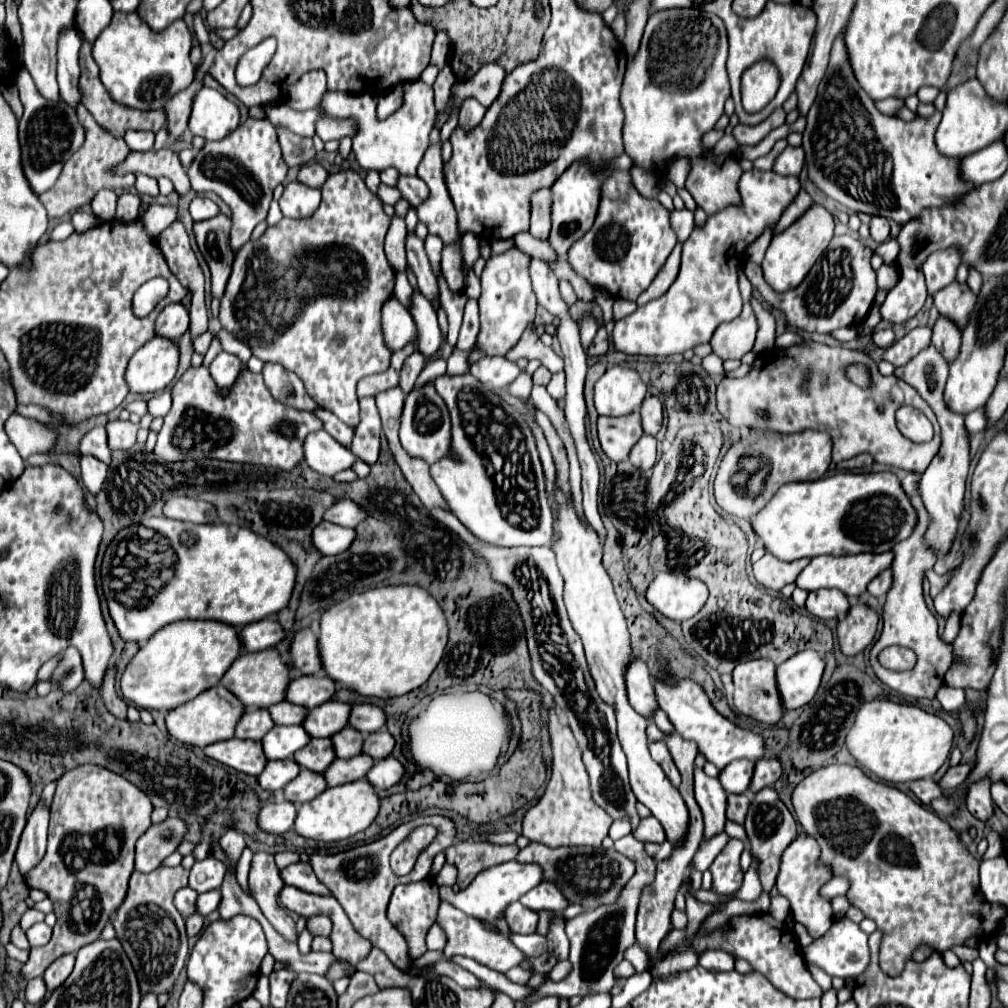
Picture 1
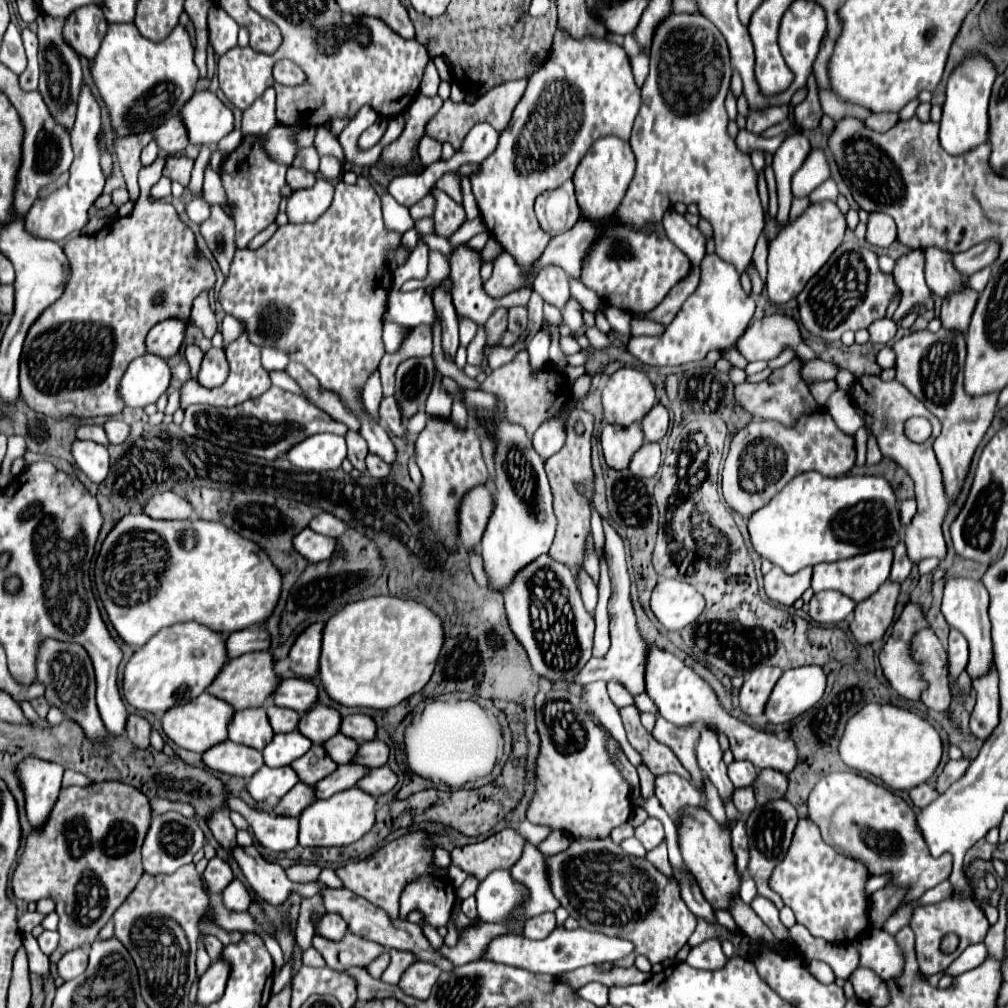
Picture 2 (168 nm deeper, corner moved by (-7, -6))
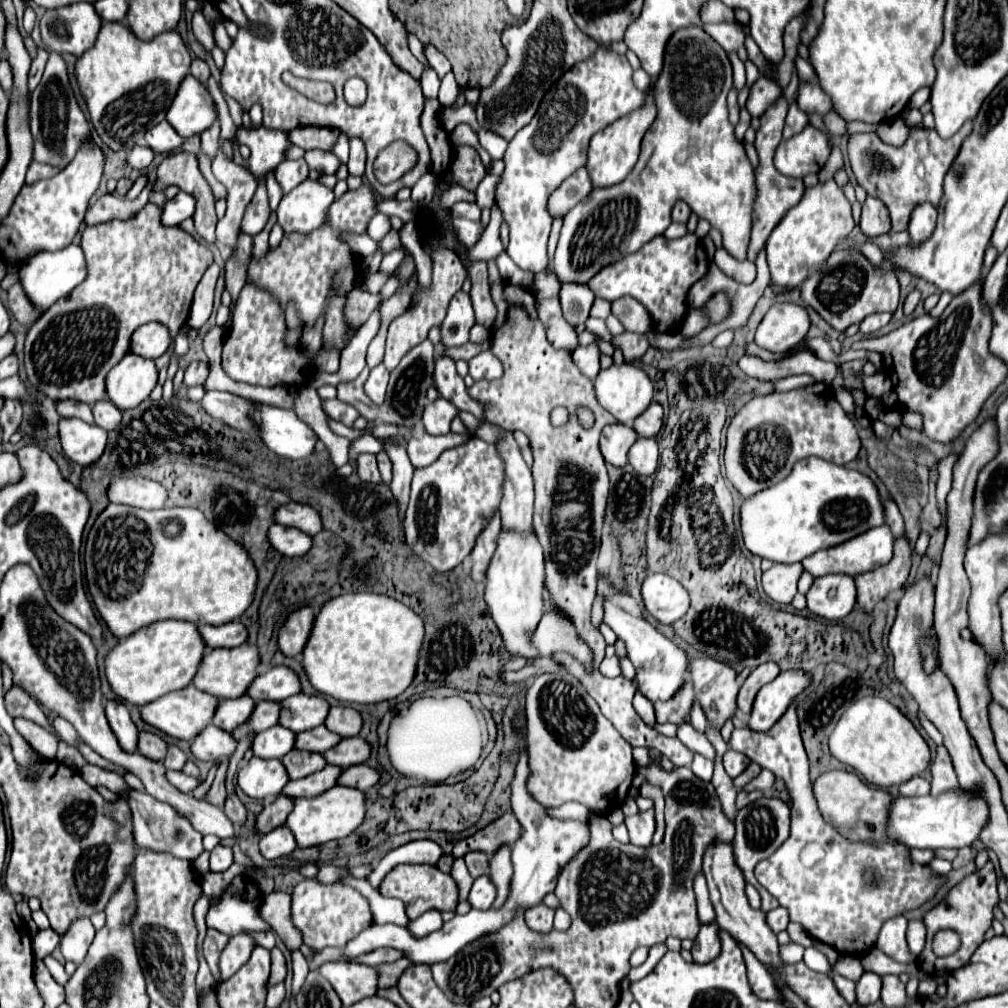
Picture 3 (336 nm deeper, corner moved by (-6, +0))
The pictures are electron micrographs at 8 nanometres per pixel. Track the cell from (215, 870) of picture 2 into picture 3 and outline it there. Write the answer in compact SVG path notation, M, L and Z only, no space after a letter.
M217 845L211 851L211 871L225 871L231 865L233 865L233 851L231 851L231 847Z

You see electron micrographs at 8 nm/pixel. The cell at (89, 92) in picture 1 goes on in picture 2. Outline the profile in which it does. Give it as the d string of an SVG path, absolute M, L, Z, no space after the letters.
M140 133L136 137L124 137L124 141L114 141L116 147L116 157L120 163L120 169L124 173L128 191L130 191L130 199L136 201L138 199L138 171L140 171L140 153L142 149L152 141L152 133Z

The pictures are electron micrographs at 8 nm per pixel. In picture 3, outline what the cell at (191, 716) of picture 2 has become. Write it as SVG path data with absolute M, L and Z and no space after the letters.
M189 685L187 689L181 689L181 691L173 691L169 695L163 695L159 697L157 701L141 707L141 717L157 727L159 731L167 733L169 737L175 737L175 739L185 739L185 741L193 741L213 719L215 715L215 707L217 707L219 699L209 695L209 693L203 693L199 691L197 687Z

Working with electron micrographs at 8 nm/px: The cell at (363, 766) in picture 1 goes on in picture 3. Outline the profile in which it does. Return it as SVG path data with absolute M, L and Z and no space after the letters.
M327 765L325 769L317 771L315 775L309 775L309 777L297 779L297 781L289 781L287 787L283 789L283 795L295 797L295 799L297 797L317 797L319 793L325 793L327 789L335 787L337 779L343 771L345 771L343 767Z

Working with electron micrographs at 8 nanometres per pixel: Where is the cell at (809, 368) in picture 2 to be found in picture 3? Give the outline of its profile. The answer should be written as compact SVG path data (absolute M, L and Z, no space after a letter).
M977 283L969 287L967 291L963 291L961 295L957 295L947 305L941 317L933 319L925 313L883 337L869 337L863 341L855 341L851 349L877 351L883 357L885 375L889 375L893 381L893 391L897 393L897 397L901 393L899 397L901 405L905 405L911 411L923 413L925 435L935 443L947 445L947 443L953 443L963 433L963 429L977 419L985 401L1007 377L1007 365L1001 359L989 355L989 349L987 349L989 333L991 333L991 317L981 307L981 283Z

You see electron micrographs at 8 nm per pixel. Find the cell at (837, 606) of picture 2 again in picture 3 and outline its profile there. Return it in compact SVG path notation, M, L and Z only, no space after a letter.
M825 575L813 581L807 593L807 609L829 621L843 619L855 603L855 583L849 575Z

